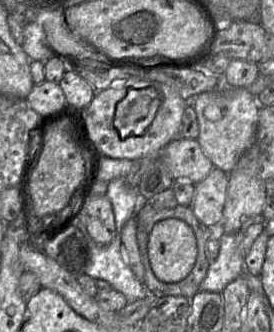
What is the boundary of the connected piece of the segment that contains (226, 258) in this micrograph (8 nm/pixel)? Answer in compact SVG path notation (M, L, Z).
M219 231L220 249L218 256L211 261L207 275L201 283L200 290L222 293L225 287L245 272L245 255L240 248L240 239L237 233L223 233Z

